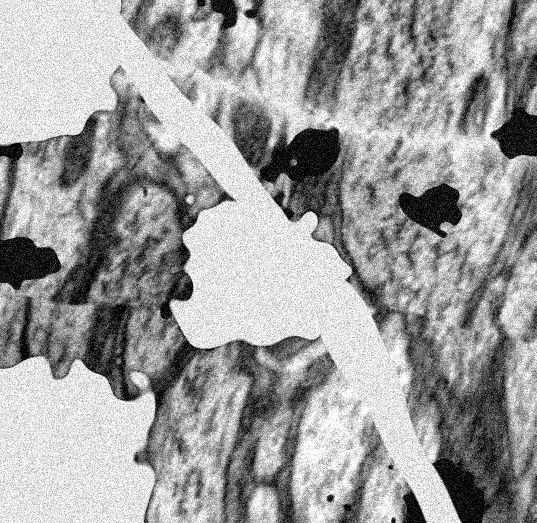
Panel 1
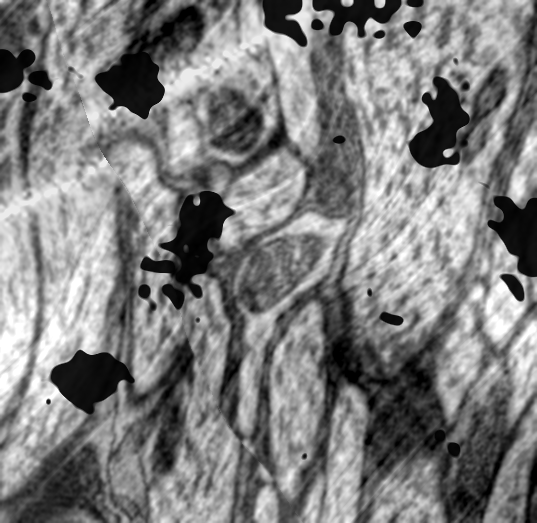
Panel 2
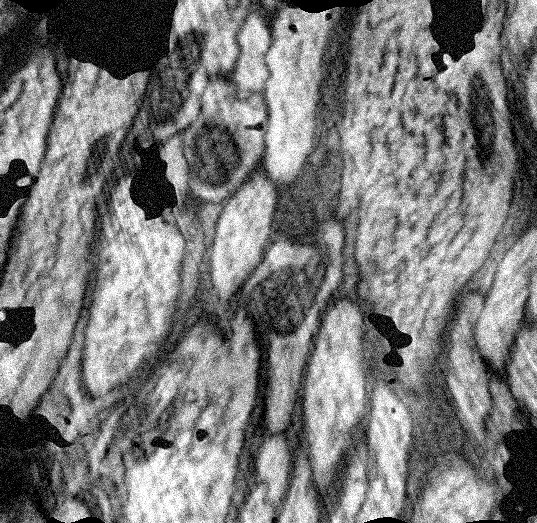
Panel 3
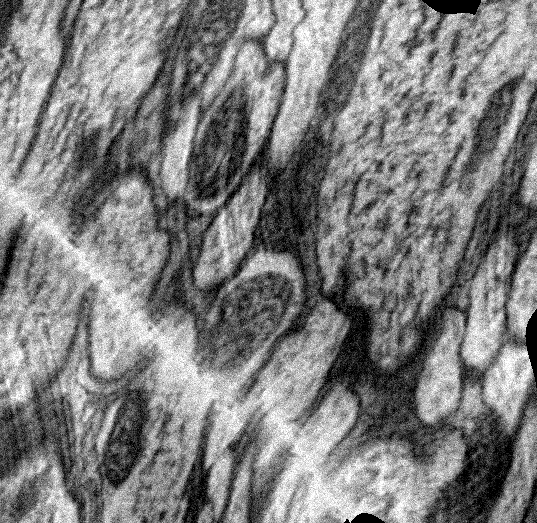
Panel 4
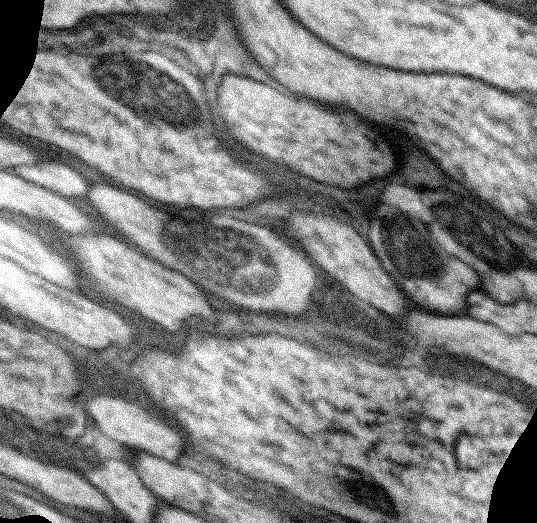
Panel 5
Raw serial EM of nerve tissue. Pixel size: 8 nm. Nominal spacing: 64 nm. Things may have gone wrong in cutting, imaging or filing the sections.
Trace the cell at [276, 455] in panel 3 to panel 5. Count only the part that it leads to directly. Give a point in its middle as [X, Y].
[65, 181]

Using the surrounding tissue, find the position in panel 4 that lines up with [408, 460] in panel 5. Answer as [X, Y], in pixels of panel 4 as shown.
[466, 69]

